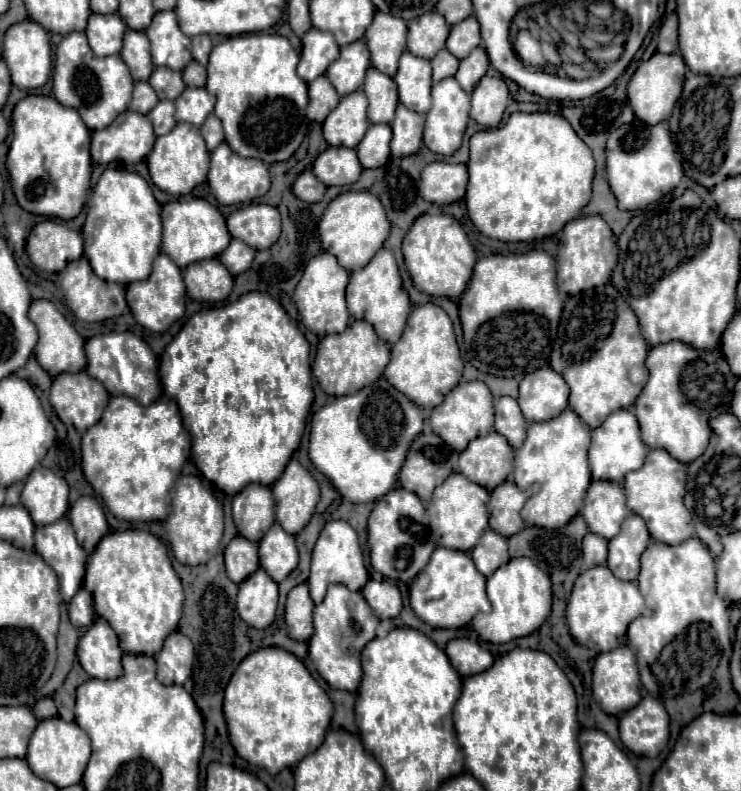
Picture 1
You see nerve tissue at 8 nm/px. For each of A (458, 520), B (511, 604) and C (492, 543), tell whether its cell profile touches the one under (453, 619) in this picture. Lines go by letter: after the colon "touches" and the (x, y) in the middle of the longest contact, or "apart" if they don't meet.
A: touches (453, 548)
B: touches (489, 601)
C: touches (476, 567)

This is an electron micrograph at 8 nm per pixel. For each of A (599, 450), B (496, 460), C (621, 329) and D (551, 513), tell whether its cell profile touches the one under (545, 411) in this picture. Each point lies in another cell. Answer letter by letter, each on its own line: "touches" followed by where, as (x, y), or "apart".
A: apart
B: apart
C: touches (564, 380)
D: touches (551, 418)

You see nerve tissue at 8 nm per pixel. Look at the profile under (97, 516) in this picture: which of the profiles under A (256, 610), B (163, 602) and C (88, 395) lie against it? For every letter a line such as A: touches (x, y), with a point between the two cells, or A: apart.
A: apart
B: touches (99, 542)
C: apart

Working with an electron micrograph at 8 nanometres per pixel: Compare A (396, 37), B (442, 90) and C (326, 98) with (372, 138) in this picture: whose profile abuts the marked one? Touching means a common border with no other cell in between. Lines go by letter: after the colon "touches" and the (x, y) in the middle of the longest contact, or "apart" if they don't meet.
A: apart
B: apart
C: apart

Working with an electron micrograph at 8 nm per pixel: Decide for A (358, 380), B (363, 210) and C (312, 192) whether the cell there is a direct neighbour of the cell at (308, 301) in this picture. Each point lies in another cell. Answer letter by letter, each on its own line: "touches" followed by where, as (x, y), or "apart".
A: touches (337, 332)
B: touches (336, 260)
C: apart

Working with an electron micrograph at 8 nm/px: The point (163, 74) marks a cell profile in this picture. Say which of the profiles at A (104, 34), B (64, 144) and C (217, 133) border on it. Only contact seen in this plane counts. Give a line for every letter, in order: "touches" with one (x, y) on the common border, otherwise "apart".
A: apart
B: apart
C: apart

